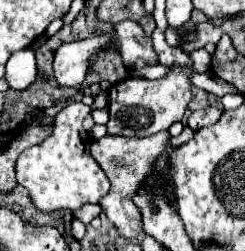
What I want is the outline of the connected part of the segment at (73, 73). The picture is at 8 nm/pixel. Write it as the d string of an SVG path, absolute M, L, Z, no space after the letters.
M95 36L89 40L73 42L73 44L63 44L55 52L55 78L61 86L77 86L83 82L85 72L87 72L87 62L91 54L99 48L109 46L111 40L107 36Z

